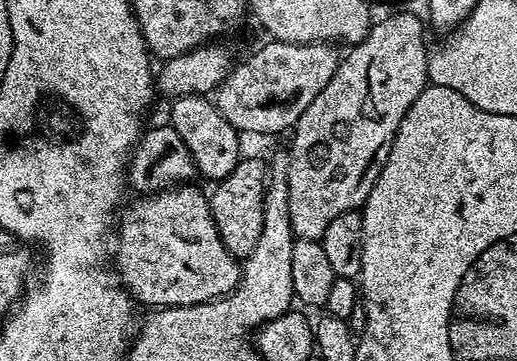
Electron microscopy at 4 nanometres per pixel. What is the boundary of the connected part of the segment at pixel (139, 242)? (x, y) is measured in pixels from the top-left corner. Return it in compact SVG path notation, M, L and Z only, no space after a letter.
M175 184L170 188L159 188L147 192L136 202L128 201L127 215L123 223L118 223L119 247L113 250L113 270L124 290L147 308L166 308L168 306L196 306L202 302L214 302L231 293L239 282L240 263L227 250L215 217L211 211L211 199L202 194L195 184Z

